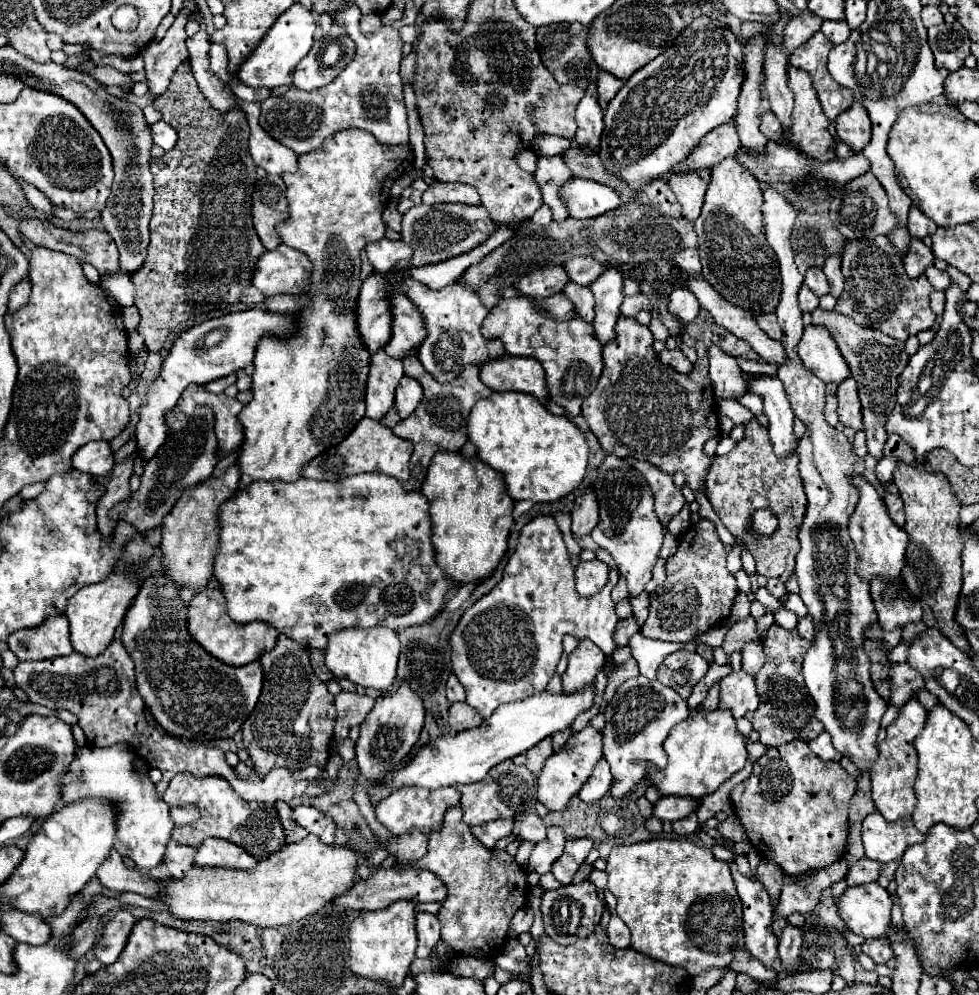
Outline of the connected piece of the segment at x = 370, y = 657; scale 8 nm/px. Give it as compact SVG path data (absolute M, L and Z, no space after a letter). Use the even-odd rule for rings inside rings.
M349 628L333 632L325 648L325 666L337 678L347 678L357 686L385 692L393 680L399 660L399 638L391 628Z

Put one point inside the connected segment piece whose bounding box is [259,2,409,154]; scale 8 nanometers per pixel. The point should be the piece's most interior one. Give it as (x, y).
(368, 94)

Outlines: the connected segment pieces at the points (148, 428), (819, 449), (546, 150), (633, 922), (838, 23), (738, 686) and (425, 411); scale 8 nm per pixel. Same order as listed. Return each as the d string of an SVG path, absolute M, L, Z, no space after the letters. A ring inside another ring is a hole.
M251 308L245 312L231 312L221 318L211 318L207 322L201 322L199 326L191 326L191 330L185 330L183 334L179 334L179 338L169 348L167 358L163 360L157 380L149 386L145 400L141 404L141 412L139 412L141 420L135 428L139 456L143 460L151 460L155 456L155 452L163 446L163 442L167 440L167 434L169 434L165 416L177 406L183 390L189 384L203 386L217 378L229 376L235 370L243 370L245 366L253 364L255 348L263 334L273 332L273 334L287 336L287 334L291 334L291 330L295 330L295 320L291 316L273 314L273 312L267 312L261 308Z
M761 184L763 188L763 216L765 216L765 228L767 228L767 240L771 244L771 248L775 250L779 264L781 264L781 278L783 278L783 292L781 292L781 302L777 306L777 318L779 318L779 326L783 328L783 348L787 354L787 362L783 362L783 366L777 372L777 378L781 378L789 404L795 412L795 416L807 426L805 436L799 440L799 470L801 470L801 478L805 484L805 494L807 494L807 514L799 532L799 542L801 542L801 552L797 554L797 566L795 566L795 576L799 580L801 586L801 598L805 602L805 606L809 608L809 614L815 622L815 638L809 646L809 650L803 656L803 678L807 684L807 690L815 702L815 716L823 722L825 730L831 734L833 738L833 746L847 756L859 770L869 770L873 766L873 762L877 760L877 732L879 732L879 724L881 724L881 716L887 710L887 702L883 702L883 698L879 698L877 690L873 688L873 682L869 678L869 668L871 662L867 658L867 654L863 652L863 630L865 626L873 624L877 620L875 614L875 606L871 602L871 592L869 592L869 582L863 582L857 576L857 554L855 554L855 546L849 538L849 516L853 514L855 506L857 506L857 488L851 484L849 476L853 474L853 462L855 462L855 454L853 454L853 446L847 440L847 436L843 432L839 432L837 428L829 426L825 422L823 416L823 408L825 408L825 384L813 376L811 372L805 370L799 354L795 352L795 344L799 344L799 338L803 336L803 312L799 310L797 304L797 294L799 288L803 286L803 274L799 274L795 262L793 262L793 250L789 244L791 238L791 230L795 224L795 210L793 206L785 200L783 194L771 190L771 184Z
M543 134L535 138L535 146L541 156L551 156L551 154L563 154L567 148L571 148L571 142L567 138Z
M649 840L631 846L617 846L607 860L607 874L607 888L617 898L617 914L631 930L631 946L637 952L681 966L691 976L699 976L709 968L727 968L733 960L733 952L745 944L741 930L741 900L729 864L717 860L711 850L687 840Z
M825 20L821 26L821 32L833 42L833 44L841 44L849 38L851 30L847 26L845 20Z
M731 672L721 682L721 696L719 696L719 708L731 710L733 718L741 718L747 712L757 710L759 706L759 694L755 690L755 680L747 672Z
M417 356L405 358L403 366L405 366L405 374L415 378L425 390L425 398L417 406L417 410L407 420L401 420L393 428L395 436L411 440L415 444L415 452L411 458L411 480L407 484L403 484L405 490L411 492L411 490L419 490L419 484L425 478L427 466L439 450L459 452L463 448L463 444L467 442L467 434L465 434L467 416L469 416L473 404L481 398L487 398L491 394L491 390L487 386L483 386L483 382L479 380L479 368L477 366L465 366L463 374L449 384L439 384L431 374L427 374L427 370L423 368L423 364L419 362ZM413 416L417 416L417 418L413 418Z

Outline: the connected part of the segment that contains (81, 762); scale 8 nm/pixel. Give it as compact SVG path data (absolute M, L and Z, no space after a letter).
M115 744L109 748L83 746L77 752L75 760L69 764L67 774L61 778L59 786L65 804L99 796L113 806L123 806L121 812L115 816L115 850L121 856L131 858L139 868L153 868L163 860L165 846L171 838L171 830L175 824L169 816L169 806L157 794L151 778L137 772L135 758L135 750L127 744Z

